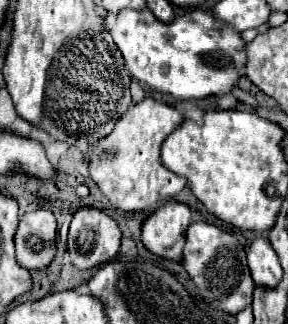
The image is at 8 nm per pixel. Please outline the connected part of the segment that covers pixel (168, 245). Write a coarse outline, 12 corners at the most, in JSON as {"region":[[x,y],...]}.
{"region":[[167,202],[147,216],[141,240],[181,262],[191,208]]}

